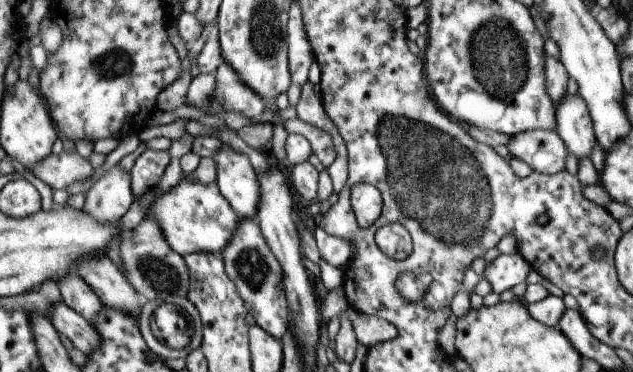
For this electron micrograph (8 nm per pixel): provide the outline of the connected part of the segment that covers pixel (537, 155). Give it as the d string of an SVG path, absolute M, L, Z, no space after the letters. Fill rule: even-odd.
M536 129L516 133L509 138L506 149L509 157L515 157L532 170L552 176L564 169L566 146L554 131Z

